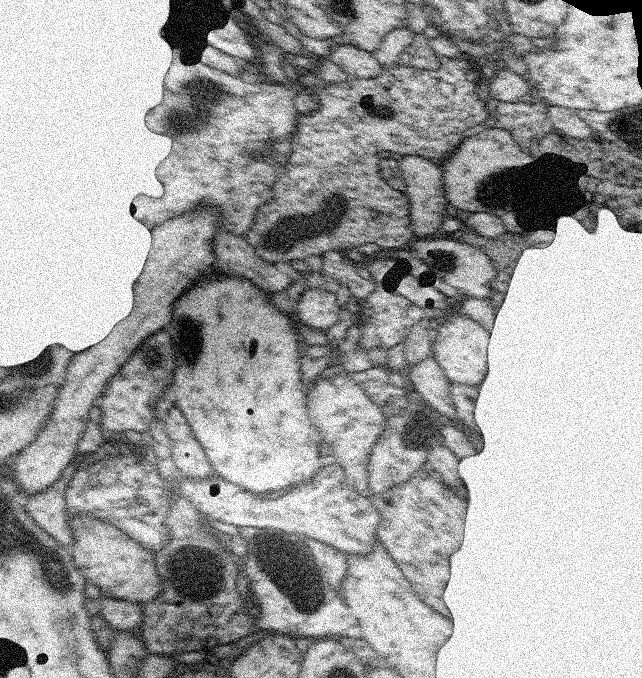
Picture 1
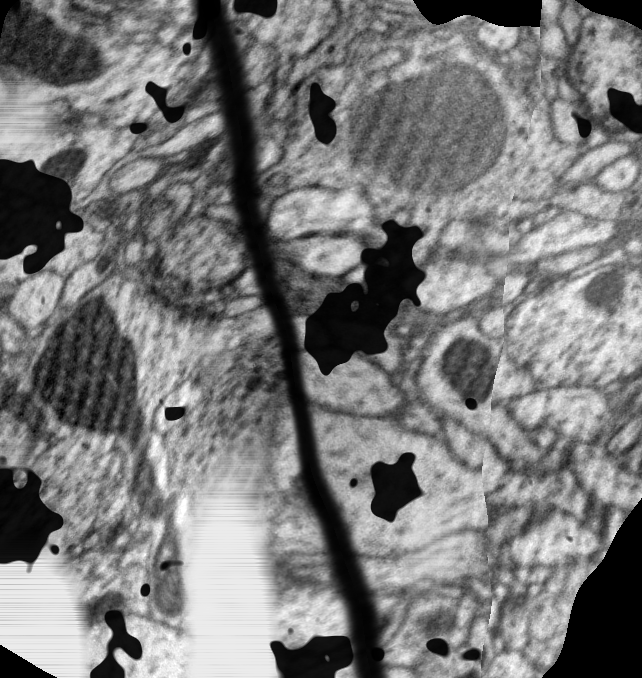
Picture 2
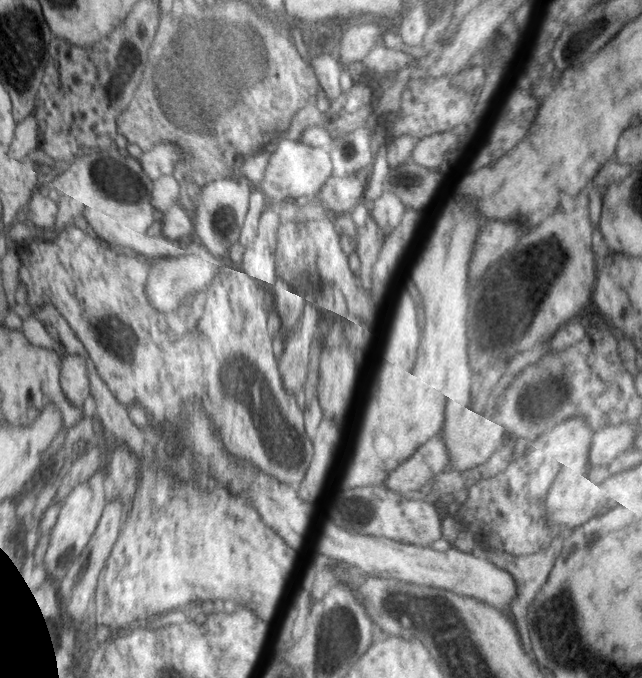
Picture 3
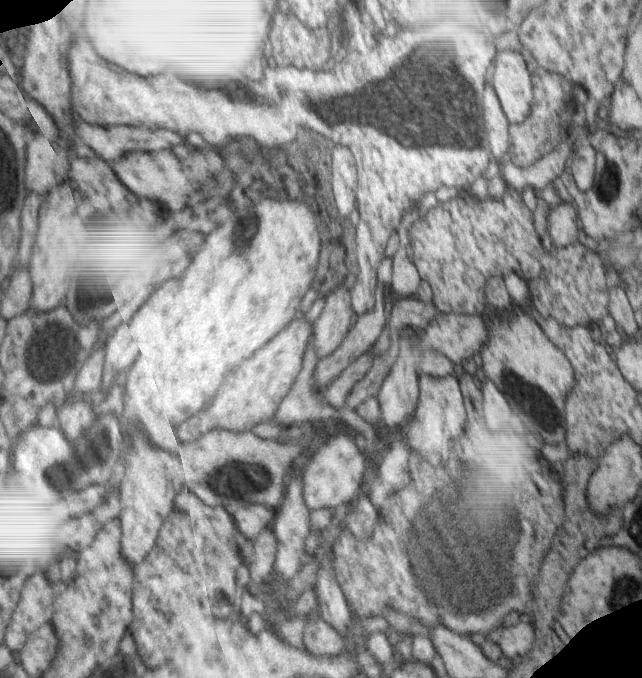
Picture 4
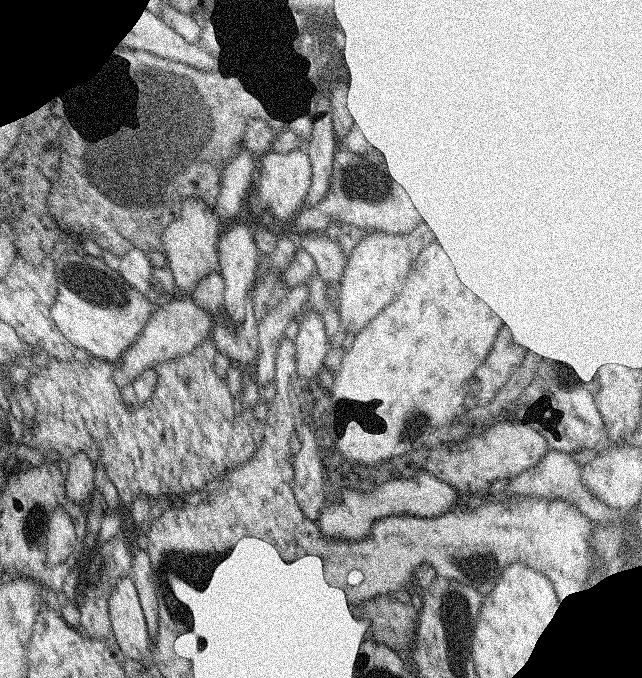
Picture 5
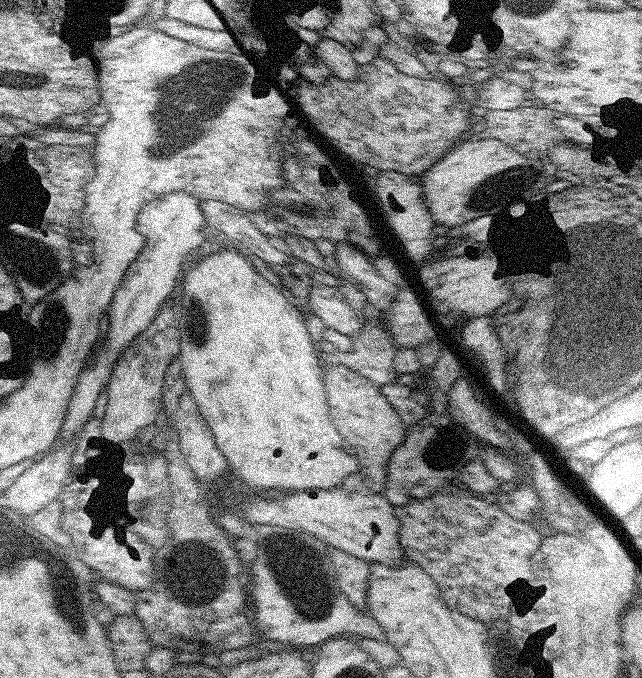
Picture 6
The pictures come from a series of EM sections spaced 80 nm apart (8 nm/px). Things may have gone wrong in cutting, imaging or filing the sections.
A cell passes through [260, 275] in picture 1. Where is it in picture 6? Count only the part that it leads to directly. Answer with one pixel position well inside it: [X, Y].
[223, 218]

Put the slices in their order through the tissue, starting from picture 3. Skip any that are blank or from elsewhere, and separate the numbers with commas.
3, 1, 6, 5, 4, 2

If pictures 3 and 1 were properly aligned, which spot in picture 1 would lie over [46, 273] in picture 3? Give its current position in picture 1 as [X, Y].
[453, 72]

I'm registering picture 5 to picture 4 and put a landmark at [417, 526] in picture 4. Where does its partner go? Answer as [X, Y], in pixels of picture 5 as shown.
[206, 137]

